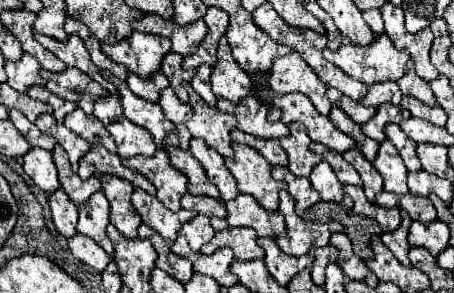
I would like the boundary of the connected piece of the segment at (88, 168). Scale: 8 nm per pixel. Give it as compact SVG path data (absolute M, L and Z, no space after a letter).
M96 145L92 147L78 163L78 175L82 179L88 179L90 175L94 173L110 173L110 175L116 175L116 177L122 177L126 181L130 181L134 187L140 187L144 191L148 191L150 195L156 195L156 189L150 181L146 181L146 177L142 177L138 171L134 169L128 169L122 165L120 157L106 151L102 145Z

